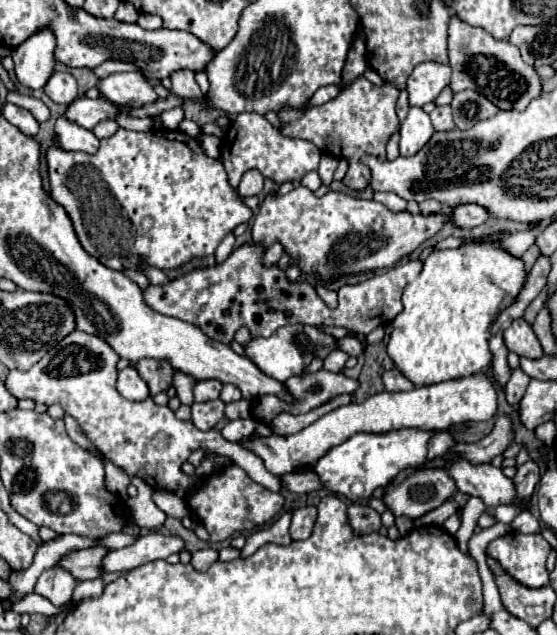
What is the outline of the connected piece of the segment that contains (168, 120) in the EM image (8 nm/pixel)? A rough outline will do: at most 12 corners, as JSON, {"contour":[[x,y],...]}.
{"contour":[[182,108],[164,110],[158,120],[164,128],[176,130],[184,118]]}

